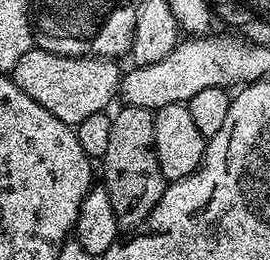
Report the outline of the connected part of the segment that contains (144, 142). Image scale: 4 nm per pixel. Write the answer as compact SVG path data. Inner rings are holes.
M123 105L120 110L119 114L116 112L111 118L111 122L113 123L113 132L111 134L111 139L109 139L109 151L105 151L105 155L101 159L101 165L103 165L103 181L101 181L101 185L102 188L109 191L109 199L113 199L113 207L115 208L117 223L119 224L120 230L135 231L140 227L146 226L147 217L153 211L153 207L157 207L157 203L161 199L163 192L167 190L169 183L164 179L161 167L157 163L157 151L155 150L155 113L145 107L133 107L132 105Z

